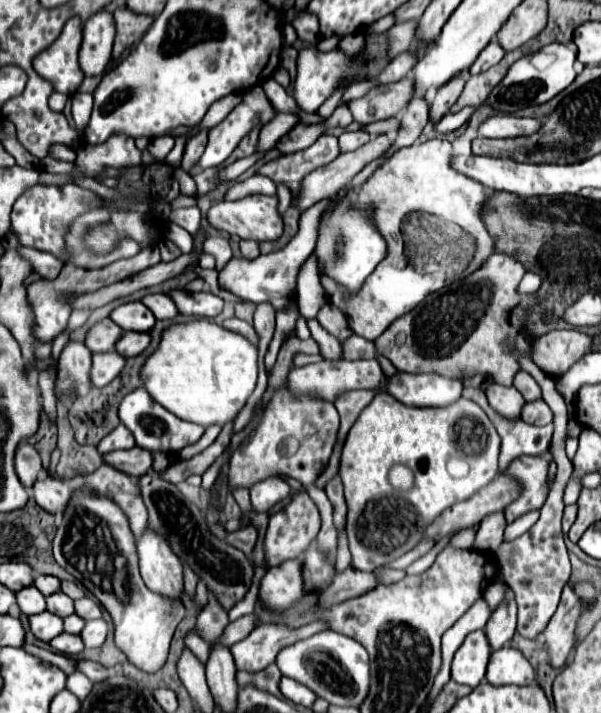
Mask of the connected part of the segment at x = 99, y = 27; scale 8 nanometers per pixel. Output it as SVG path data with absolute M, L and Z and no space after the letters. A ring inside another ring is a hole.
M98 11L86 21L82 33L80 57L78 57L84 77L94 77L104 73L106 65L110 63L114 35L116 35L116 27L108 11Z

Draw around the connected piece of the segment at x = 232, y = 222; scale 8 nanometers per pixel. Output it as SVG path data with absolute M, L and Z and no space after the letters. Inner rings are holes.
M250 195L238 201L220 201L214 207L210 207L206 219L208 225L226 231L230 235L238 235L240 239L252 239L252 241L274 241L282 235L282 217L276 211L278 199L266 197L266 195Z

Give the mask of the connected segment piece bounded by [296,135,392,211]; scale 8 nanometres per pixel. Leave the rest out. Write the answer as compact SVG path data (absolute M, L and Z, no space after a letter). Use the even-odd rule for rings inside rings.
M378 135L372 141L368 141L366 145L358 147L356 151L342 153L332 163L312 171L302 183L302 191L300 191L296 209L306 211L316 201L320 201L324 197L334 197L368 163L384 157L386 151L390 149L390 145L392 145L392 141L388 135Z

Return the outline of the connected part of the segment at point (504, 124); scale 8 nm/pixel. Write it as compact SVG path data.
M494 115L480 125L478 135L490 139L510 139L510 137L526 137L530 133L538 133L544 121L536 117L514 117L514 115Z

